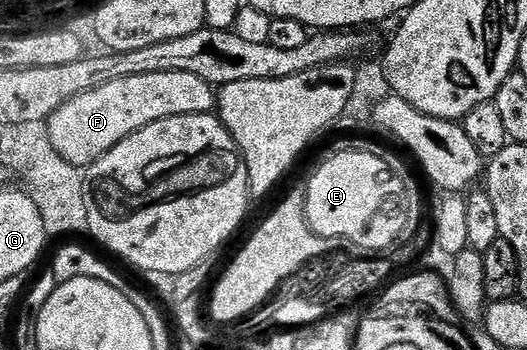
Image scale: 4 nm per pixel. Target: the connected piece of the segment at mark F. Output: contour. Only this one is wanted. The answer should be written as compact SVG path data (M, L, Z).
M152 72L151 74L131 74L120 78L112 78L103 81L92 90L85 90L77 94L71 102L66 102L48 119L50 139L72 165L85 168L91 166L100 156L104 156L113 146L120 144L130 134L134 134L140 128L152 124L156 120L164 120L181 114L208 114L215 109L216 90L209 86L200 76L192 76L192 72Z

